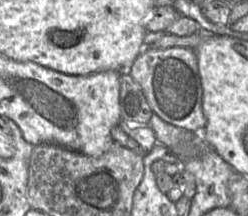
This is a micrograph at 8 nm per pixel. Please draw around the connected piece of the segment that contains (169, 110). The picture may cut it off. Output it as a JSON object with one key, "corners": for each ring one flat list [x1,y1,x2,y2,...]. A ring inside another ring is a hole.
{"corners":[[147,49,134,60,129,75,140,85,151,109,163,121,188,131,204,130,206,118,202,109,202,85,194,49]]}

